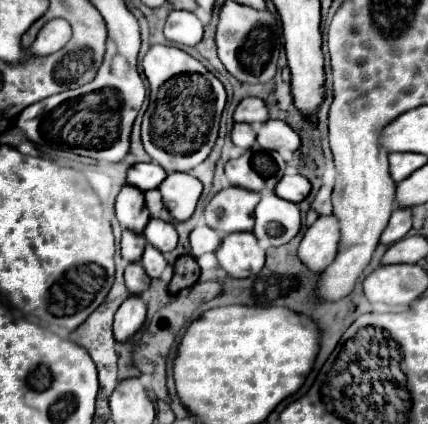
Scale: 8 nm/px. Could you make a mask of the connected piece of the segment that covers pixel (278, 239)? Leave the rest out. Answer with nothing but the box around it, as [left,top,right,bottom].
[253,194,301,248]

